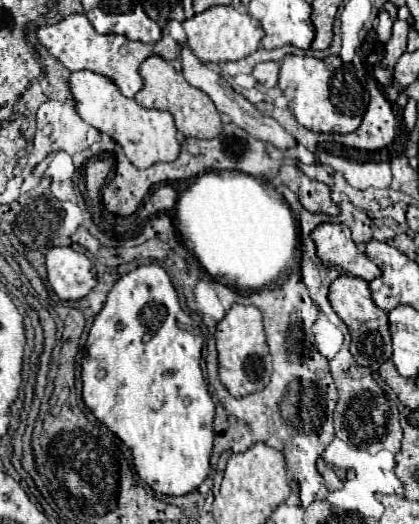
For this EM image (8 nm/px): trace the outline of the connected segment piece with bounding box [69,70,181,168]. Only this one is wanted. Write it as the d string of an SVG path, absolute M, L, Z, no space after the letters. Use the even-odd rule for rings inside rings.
M89 70L73 72L69 82L79 116L99 132L111 136L123 148L125 156L131 160L133 166L149 168L155 162L173 162L179 158L181 140L169 112L145 110L135 100L125 98L113 80Z

